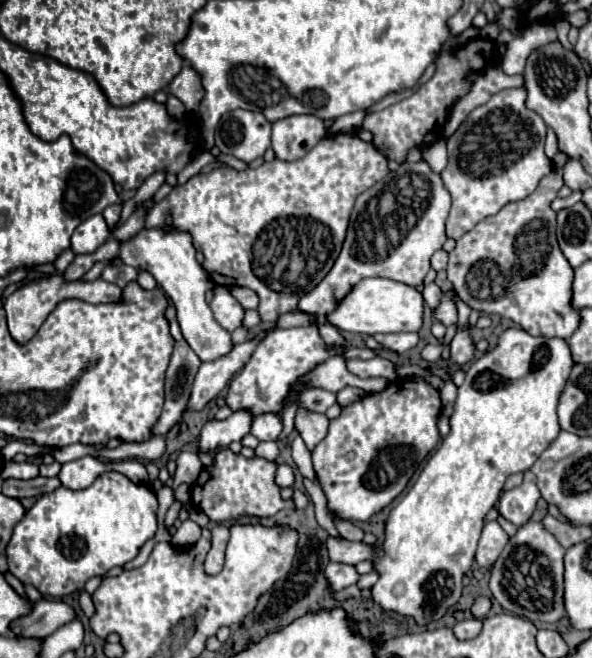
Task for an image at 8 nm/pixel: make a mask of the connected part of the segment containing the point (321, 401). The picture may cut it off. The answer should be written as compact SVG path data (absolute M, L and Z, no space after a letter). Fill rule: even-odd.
M309 389L301 395L299 403L303 407L307 407L309 411L317 411L317 413L325 413L333 403L335 403L335 395L323 389Z

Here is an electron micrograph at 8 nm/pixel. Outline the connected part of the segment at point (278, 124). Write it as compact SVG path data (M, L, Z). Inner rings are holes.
M291 115L273 123L273 151L281 161L295 161L325 137L325 125L313 115Z

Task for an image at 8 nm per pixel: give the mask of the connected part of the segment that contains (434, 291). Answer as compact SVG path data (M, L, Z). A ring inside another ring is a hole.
M432 282L424 286L422 295L425 299L425 302L433 312L440 302L441 289L434 282Z

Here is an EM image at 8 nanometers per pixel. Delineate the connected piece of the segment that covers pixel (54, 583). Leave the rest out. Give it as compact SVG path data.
M117 471L101 473L89 487L85 489L67 489L57 487L51 493L41 495L35 505L25 513L25 517L17 523L13 537L7 545L7 561L9 571L27 585L33 585L39 593L51 597L65 597L77 591L83 591L87 579L95 575L105 575L113 567L121 567L127 561L135 559L141 545L151 539L157 531L157 497L145 487L129 481L125 475Z

